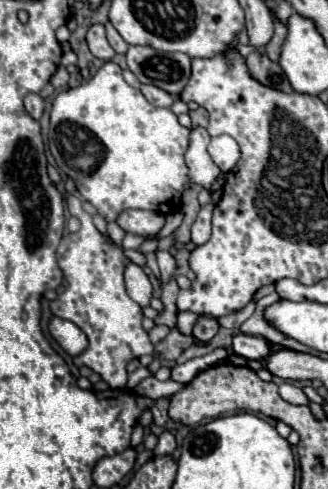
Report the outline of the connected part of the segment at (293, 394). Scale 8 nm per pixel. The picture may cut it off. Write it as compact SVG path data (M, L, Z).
M288 381L280 385L280 397L288 403L294 403L294 405L308 405L308 397L304 395L304 391Z

